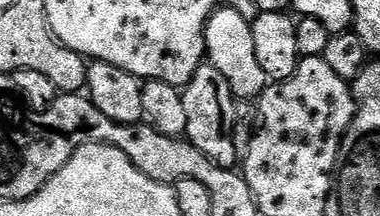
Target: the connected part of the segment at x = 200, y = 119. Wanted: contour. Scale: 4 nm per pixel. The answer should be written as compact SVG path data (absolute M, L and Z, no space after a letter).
M203 63L182 89L182 98L184 112L188 115L185 140L194 145L200 155L212 159L212 163L225 169L234 169L240 161L240 150L234 138L238 105L232 87L228 87L228 79L224 79L224 75L220 75L214 65Z

